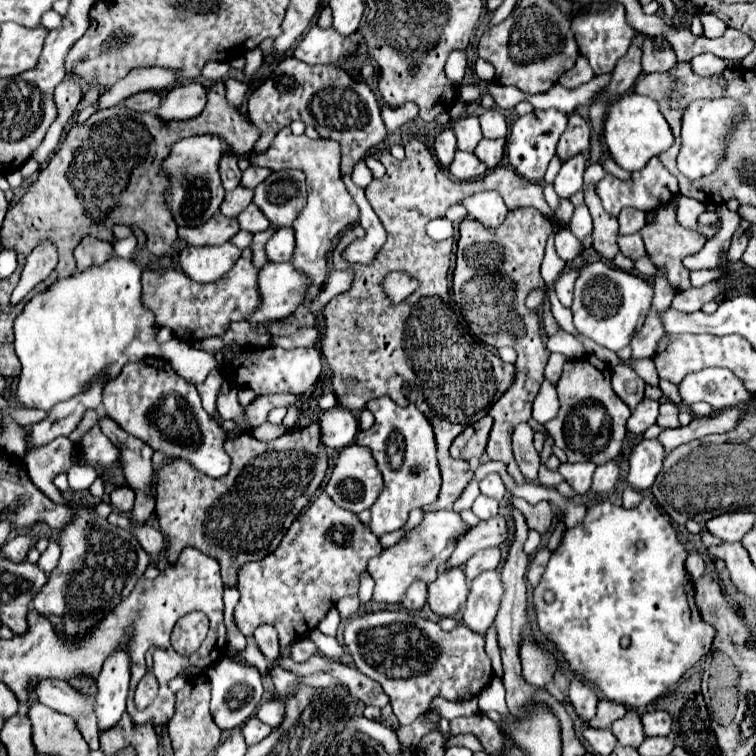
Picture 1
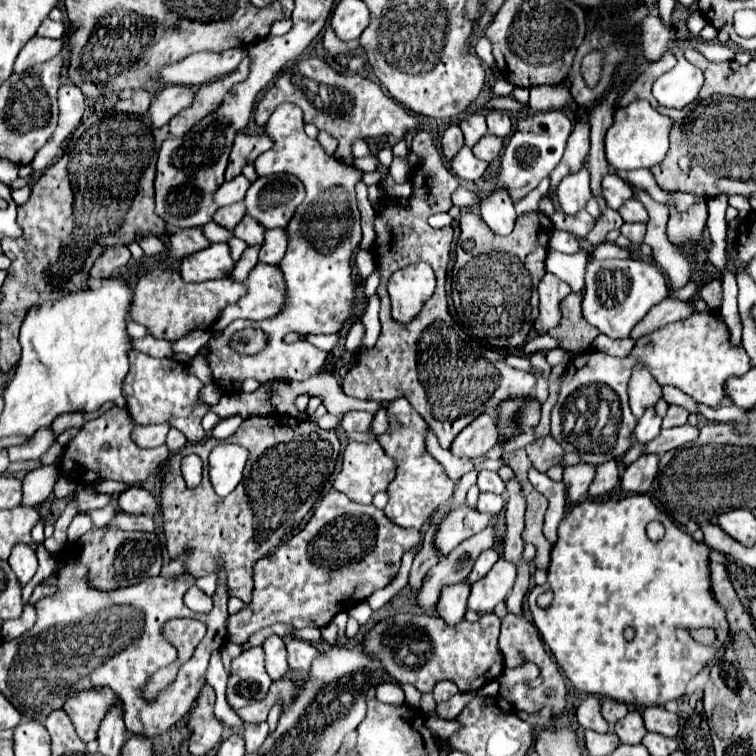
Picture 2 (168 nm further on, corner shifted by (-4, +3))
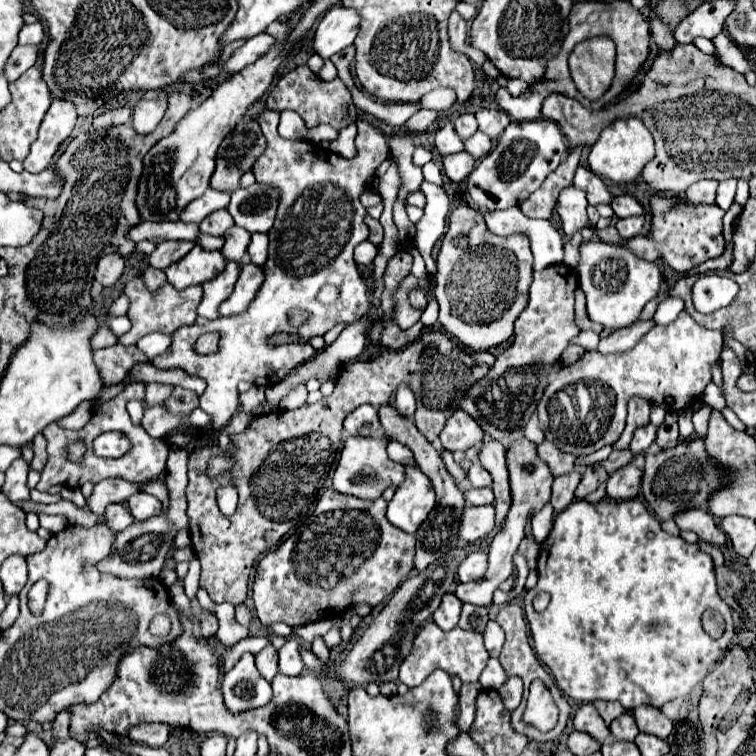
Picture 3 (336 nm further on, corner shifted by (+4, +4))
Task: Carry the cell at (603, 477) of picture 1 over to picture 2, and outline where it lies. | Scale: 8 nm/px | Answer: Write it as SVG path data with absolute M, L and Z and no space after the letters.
M607 461L605 465L597 467L597 475L589 487L589 495L591 497L599 497L609 493L615 485L619 483L619 467L617 461Z

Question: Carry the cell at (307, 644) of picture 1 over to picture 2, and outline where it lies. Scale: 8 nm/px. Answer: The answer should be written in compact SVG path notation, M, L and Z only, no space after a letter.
M289 639L287 641L287 659L289 659L289 667L295 671L305 673L311 665L311 661L317 657L317 649L315 645L311 645L309 641L301 641L301 639Z

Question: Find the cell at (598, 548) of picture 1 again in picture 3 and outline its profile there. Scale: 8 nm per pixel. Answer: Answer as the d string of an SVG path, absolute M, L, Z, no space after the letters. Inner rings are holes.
M585 500L573 502L569 508L559 512L553 522L553 530L549 538L541 544L539 560L537 560L537 572L539 572L539 582L533 590L527 592L525 596L525 614L529 620L531 636L533 636L534 649L543 664L549 666L549 670L555 676L557 686L563 690L565 696L577 700L577 702L593 702L593 700L617 700L625 710L635 710L641 704L649 704L653 708L661 708L665 702L675 700L691 692L697 684L703 682L703 678L709 674L711 666L725 654L727 646L731 644L731 638L735 634L733 618L731 618L731 608L723 602L723 598L717 592L717 582L715 582L715 570L713 570L713 560L709 554L701 552L697 544L687 544L679 536L669 536L661 530L659 520L647 510L647 506L641 500L625 500L625 502L597 502L589 504ZM653 532L655 536L649 538L647 534ZM539 592L547 592L551 596L549 606L543 612L533 610L533 598ZM705 610L717 610L723 614L727 622L727 630L721 636L721 640L713 640L701 626L701 616Z

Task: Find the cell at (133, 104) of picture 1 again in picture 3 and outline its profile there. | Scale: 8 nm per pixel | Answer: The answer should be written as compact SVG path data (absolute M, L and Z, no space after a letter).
M121 107L121 110L110 110L94 118L92 130L94 132L101 132L101 130L107 130L111 126L129 124L131 116L132 110L128 107Z

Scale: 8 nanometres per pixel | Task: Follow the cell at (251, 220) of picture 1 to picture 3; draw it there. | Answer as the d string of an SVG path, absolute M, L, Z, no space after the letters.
M229 228L229 232L225 232L225 244L221 248L221 254L225 256L225 260L231 262L241 262L241 258L245 256L245 250L249 246L251 234L245 232L243 228Z

